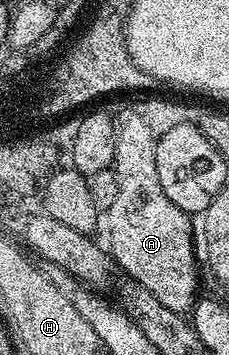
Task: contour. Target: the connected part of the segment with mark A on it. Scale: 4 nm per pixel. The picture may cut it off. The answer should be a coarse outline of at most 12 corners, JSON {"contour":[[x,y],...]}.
{"contour":[[117,116],[109,253],[163,306],[201,292],[192,217],[161,188],[155,141]]}

